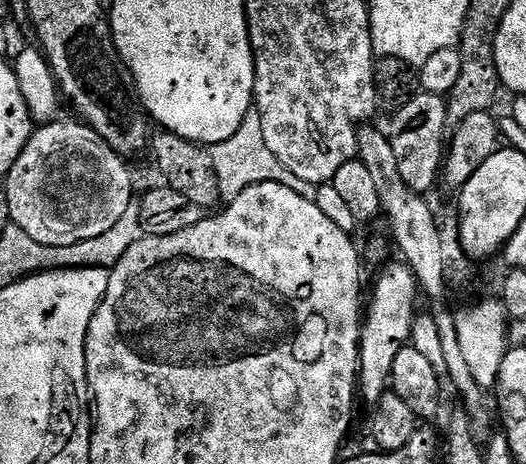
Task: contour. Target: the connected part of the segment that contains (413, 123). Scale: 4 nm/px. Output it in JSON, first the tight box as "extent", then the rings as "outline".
{"extent":[389,93,449,195],"outline":[[[416,93],[404,106],[394,111],[389,137],[393,152],[397,155],[397,168],[401,168],[401,180],[409,184],[414,194],[426,195],[441,178],[445,161],[445,143],[449,138],[446,128],[447,99],[441,94]]]}

